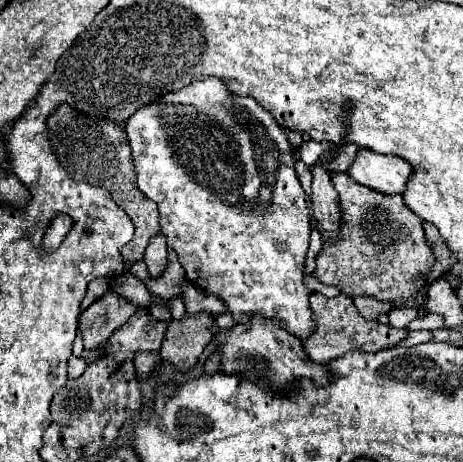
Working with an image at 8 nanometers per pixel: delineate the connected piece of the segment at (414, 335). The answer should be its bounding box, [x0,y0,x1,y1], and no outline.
[397,330,432,347]

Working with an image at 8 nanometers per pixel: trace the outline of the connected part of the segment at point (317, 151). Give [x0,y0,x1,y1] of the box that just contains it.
[297,140,331,166]

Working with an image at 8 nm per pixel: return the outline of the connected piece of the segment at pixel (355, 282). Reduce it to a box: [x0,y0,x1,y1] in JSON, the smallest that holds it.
[315,174,435,310]

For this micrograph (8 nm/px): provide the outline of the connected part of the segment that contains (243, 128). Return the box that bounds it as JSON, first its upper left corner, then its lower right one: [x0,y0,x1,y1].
[127,78,315,340]

